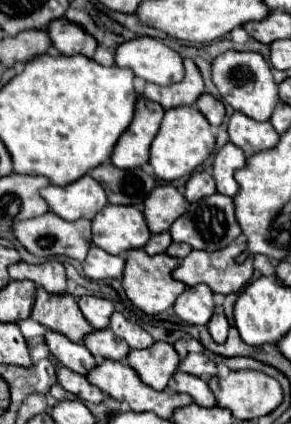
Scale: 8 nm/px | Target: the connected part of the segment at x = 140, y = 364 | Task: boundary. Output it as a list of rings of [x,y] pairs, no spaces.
[[[155,341],[147,349],[131,349],[127,355],[127,363],[135,369],[145,385],[163,391],[167,389],[169,377],[177,371],[179,355],[173,345],[165,341]]]

